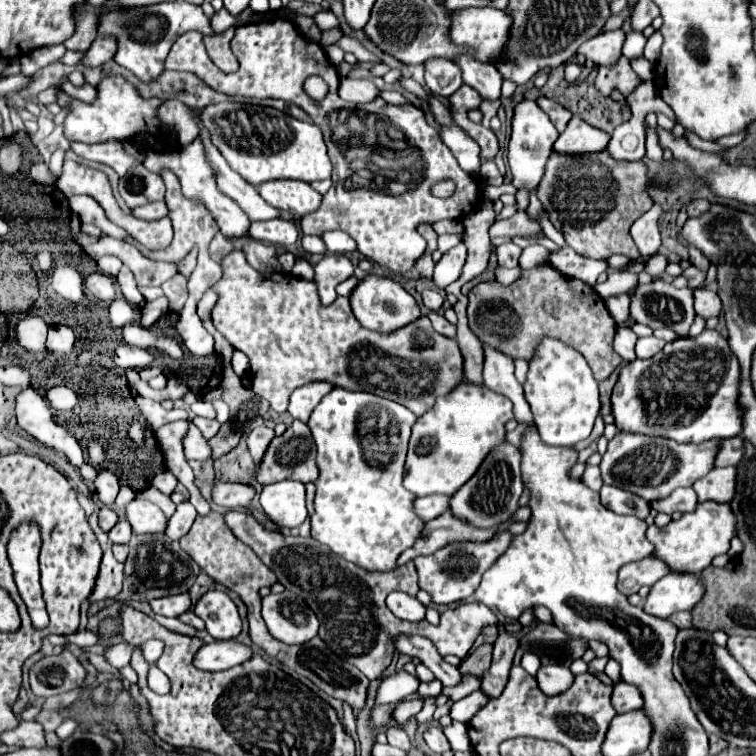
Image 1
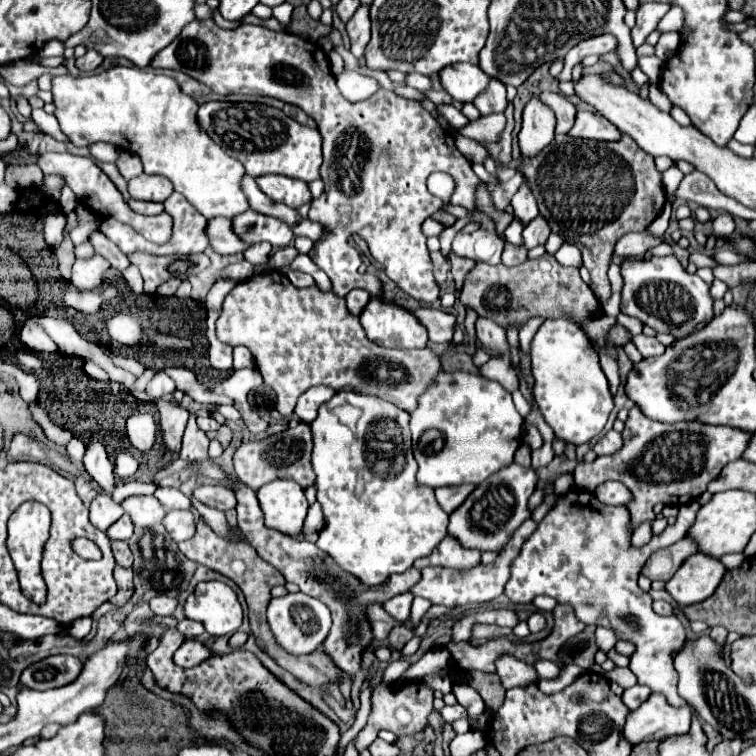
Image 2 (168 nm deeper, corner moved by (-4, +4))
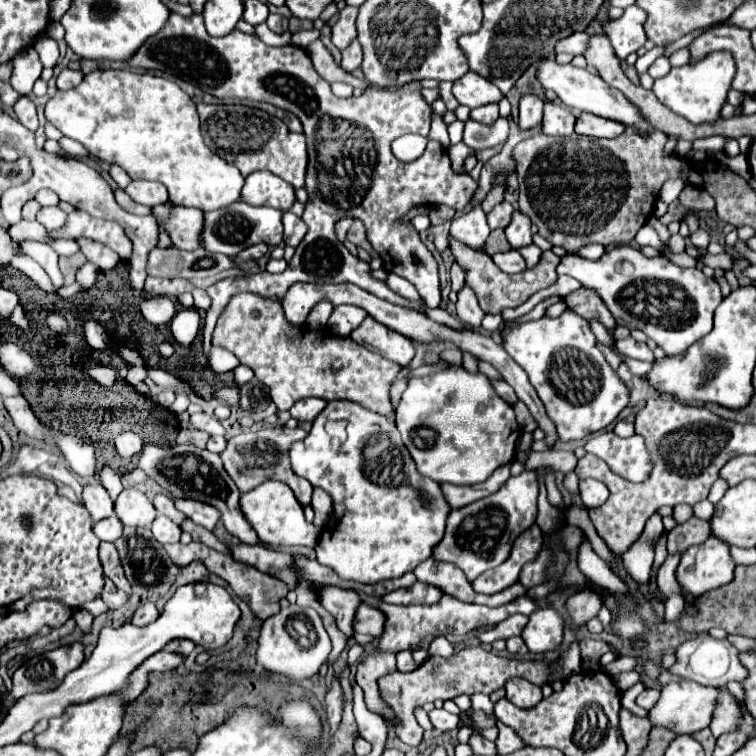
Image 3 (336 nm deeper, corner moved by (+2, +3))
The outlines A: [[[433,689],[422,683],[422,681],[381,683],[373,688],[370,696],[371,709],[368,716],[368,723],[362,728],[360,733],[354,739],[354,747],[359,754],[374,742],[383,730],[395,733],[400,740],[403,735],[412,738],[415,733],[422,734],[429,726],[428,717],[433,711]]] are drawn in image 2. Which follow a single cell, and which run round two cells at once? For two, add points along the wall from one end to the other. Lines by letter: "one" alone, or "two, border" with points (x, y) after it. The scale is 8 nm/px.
A: one

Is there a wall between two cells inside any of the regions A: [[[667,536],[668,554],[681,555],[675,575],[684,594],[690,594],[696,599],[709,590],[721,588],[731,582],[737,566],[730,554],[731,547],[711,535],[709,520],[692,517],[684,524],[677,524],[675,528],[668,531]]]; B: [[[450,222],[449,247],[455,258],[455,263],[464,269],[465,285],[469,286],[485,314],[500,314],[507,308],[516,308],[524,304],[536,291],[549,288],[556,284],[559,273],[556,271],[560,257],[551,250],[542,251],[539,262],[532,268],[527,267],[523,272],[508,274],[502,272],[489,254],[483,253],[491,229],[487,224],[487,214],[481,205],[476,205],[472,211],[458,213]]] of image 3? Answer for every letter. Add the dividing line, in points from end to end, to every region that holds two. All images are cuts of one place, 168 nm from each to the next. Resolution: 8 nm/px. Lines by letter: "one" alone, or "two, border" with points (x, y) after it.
A: two, border (710, 535), (701, 543), (691, 545), (681, 555)
B: two, border (449, 237), (455, 238), (471, 249), (482, 251)

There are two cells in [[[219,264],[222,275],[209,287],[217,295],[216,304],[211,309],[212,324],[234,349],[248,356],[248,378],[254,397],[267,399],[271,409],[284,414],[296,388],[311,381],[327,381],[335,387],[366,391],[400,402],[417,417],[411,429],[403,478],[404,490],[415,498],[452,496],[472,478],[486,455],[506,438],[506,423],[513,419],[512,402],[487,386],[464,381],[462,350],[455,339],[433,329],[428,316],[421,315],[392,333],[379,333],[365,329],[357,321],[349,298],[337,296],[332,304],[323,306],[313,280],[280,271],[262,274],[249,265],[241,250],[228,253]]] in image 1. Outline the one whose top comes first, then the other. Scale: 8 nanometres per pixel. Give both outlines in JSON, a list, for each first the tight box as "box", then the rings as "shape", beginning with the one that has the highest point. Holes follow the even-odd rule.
[{"box":[209,251,464,417],"shape":[[[232,251],[220,263],[222,275],[209,287],[217,295],[211,309],[215,331],[249,359],[248,378],[254,397],[267,399],[270,408],[278,414],[288,410],[289,397],[296,388],[311,381],[327,381],[335,387],[366,391],[379,397],[400,402],[416,417],[432,409],[436,399],[444,396],[464,381],[464,356],[455,339],[444,336],[432,328],[428,316],[395,329],[392,333],[379,333],[365,329],[353,316],[349,298],[337,296],[332,304],[323,306],[313,280],[301,279],[291,274],[275,271],[262,274],[253,269],[243,251]]]},{"box":[404,381,513,498],"shape":[[[463,381],[452,392],[439,396],[432,409],[417,418],[411,429],[404,490],[415,498],[428,495],[452,496],[476,473],[481,462],[506,438],[506,423],[513,419],[512,402],[487,386]]]}]

